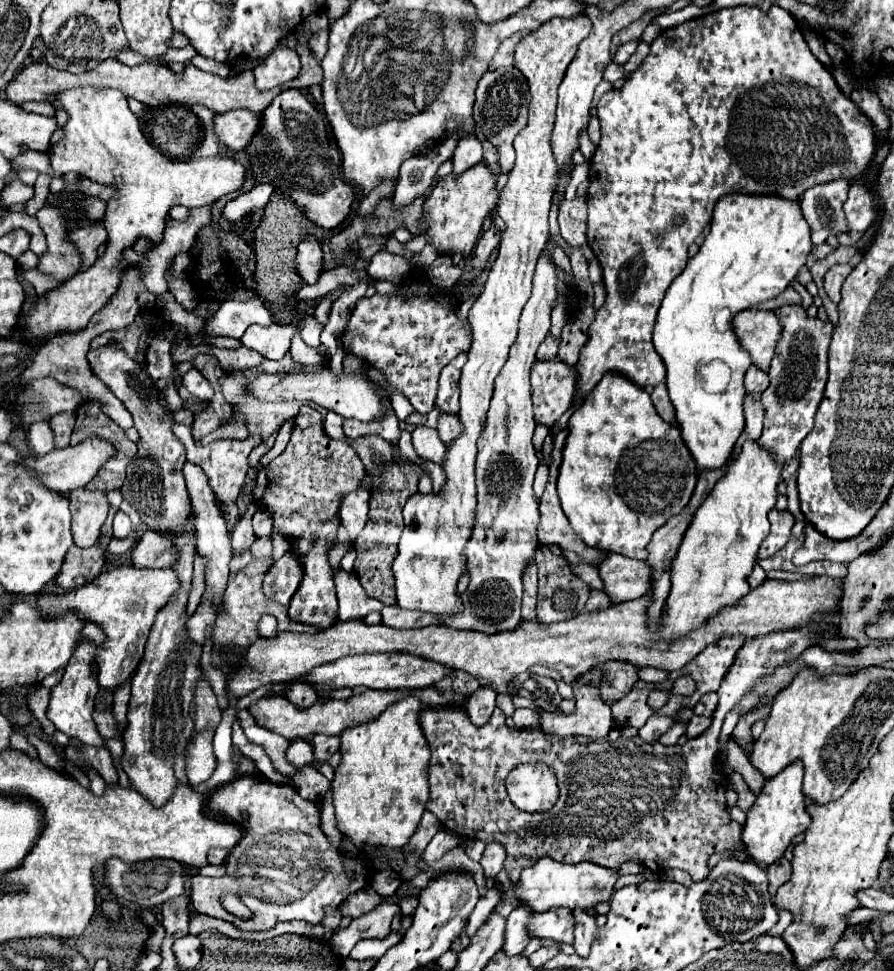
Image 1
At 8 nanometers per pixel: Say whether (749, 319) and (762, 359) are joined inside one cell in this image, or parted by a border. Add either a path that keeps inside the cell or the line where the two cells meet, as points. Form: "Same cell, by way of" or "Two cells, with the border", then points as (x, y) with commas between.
Same cell, by way of (744, 334)

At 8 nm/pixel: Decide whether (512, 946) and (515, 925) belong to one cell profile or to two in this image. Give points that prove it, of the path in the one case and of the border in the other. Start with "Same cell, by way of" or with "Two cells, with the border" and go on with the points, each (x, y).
Same cell, by way of (515, 936)

